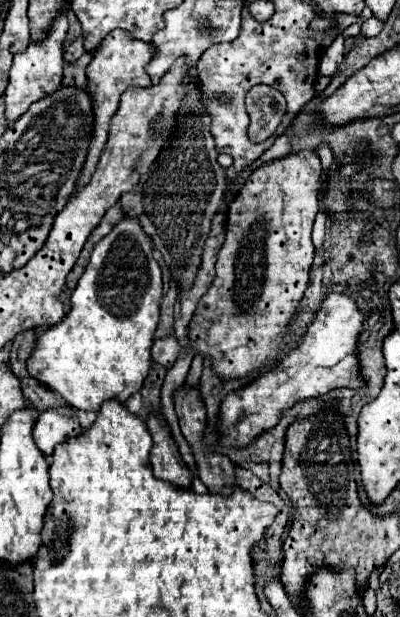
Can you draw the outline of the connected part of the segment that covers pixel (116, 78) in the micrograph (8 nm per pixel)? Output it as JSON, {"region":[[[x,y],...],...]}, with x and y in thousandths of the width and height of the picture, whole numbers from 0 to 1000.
{"region":[[[313,50],[273,53],[273,60],[263,60],[253,66],[253,73],[238,79],[238,92],[218,109],[218,128],[223,128],[218,144],[233,157],[233,180],[238,180],[243,196],[238,196],[238,219],[233,219],[233,229],[223,235],[223,254],[213,261],[213,274],[203,277],[193,303],[213,300],[223,293],[223,287],[233,280],[233,271],[248,261],[248,251],[253,251],[253,245],[263,238],[263,229],[268,229],[268,212],[273,212],[278,190],[288,186],[288,180],[298,173],[303,151],[328,138],[343,138],[343,141],[373,141],[378,138],[378,125],[363,118],[363,109],[388,92],[388,86],[393,86],[388,73],[363,70],[363,66],[343,66],[338,60],[323,60],[323,53],[313,53]]]}

